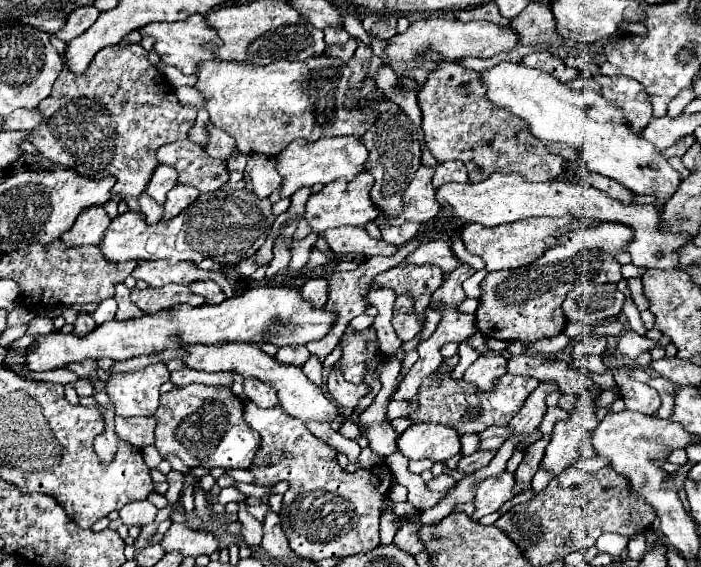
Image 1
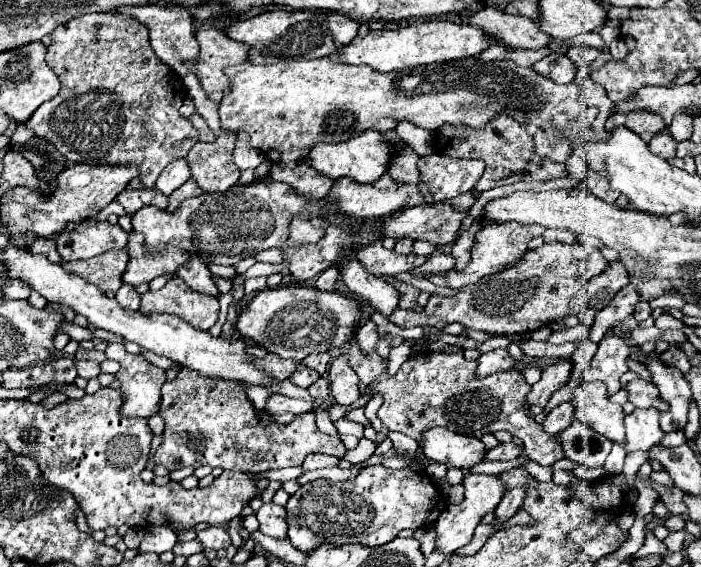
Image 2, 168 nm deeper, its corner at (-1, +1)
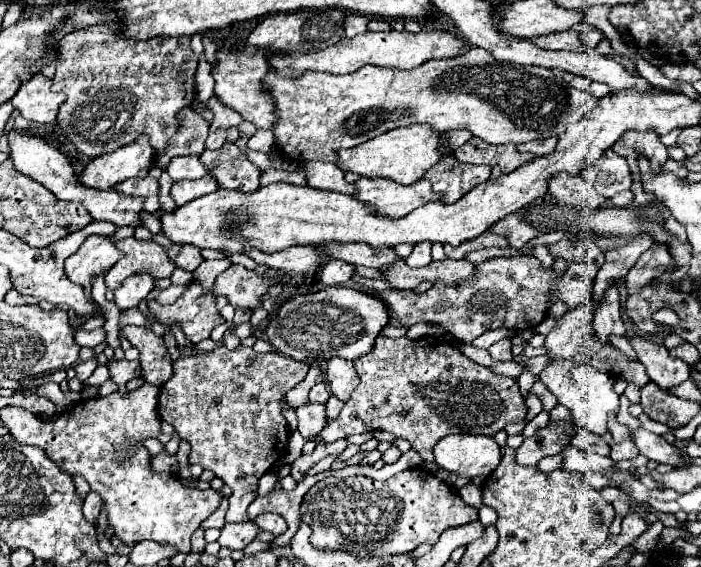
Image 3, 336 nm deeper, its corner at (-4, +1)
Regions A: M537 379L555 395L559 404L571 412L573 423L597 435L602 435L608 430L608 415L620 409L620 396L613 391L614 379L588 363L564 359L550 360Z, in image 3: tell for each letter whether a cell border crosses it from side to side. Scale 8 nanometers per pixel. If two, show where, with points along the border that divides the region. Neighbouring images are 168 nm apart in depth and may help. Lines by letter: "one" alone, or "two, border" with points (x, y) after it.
A: one

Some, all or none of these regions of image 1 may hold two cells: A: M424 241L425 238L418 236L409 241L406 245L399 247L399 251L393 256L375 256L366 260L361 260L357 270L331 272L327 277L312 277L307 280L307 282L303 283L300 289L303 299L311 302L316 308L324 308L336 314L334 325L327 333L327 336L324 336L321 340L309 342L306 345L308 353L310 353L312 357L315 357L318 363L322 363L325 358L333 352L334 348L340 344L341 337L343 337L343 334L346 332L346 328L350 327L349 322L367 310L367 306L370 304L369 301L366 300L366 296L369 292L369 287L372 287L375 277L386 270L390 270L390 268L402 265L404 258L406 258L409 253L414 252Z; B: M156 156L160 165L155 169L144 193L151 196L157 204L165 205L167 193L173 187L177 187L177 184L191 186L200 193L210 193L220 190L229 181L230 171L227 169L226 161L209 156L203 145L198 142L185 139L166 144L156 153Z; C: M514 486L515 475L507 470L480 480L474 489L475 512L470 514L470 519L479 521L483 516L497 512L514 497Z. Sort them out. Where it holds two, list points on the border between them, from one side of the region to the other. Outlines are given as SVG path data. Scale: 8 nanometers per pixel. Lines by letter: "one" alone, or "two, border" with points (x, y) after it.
A: two, border (327, 277), (328, 297), (324, 307)
B: two, border (160, 164), (167, 163), (174, 168), (177, 172), (178, 183)
C: one

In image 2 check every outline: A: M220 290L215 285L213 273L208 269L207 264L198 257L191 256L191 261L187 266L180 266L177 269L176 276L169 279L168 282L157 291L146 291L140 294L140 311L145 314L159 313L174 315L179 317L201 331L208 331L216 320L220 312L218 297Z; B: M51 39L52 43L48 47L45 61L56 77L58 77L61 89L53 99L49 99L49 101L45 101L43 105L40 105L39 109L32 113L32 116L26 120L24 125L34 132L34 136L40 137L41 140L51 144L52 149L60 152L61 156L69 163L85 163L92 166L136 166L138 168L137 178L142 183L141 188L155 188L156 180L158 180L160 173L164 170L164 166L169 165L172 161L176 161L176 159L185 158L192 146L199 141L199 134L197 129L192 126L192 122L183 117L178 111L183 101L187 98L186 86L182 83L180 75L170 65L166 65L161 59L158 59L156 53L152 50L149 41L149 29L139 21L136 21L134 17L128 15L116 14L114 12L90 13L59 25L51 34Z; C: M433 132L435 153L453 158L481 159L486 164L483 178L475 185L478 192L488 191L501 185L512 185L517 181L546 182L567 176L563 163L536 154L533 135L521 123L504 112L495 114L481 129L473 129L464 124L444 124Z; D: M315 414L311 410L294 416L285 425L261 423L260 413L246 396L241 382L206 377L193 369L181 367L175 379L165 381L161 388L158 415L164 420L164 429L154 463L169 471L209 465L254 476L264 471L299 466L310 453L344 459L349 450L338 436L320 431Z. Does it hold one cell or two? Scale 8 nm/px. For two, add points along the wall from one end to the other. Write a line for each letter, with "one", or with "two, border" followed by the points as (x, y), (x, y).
A: two, border (176, 276), (194, 290), (217, 298)
B: one
C: one
D: one

